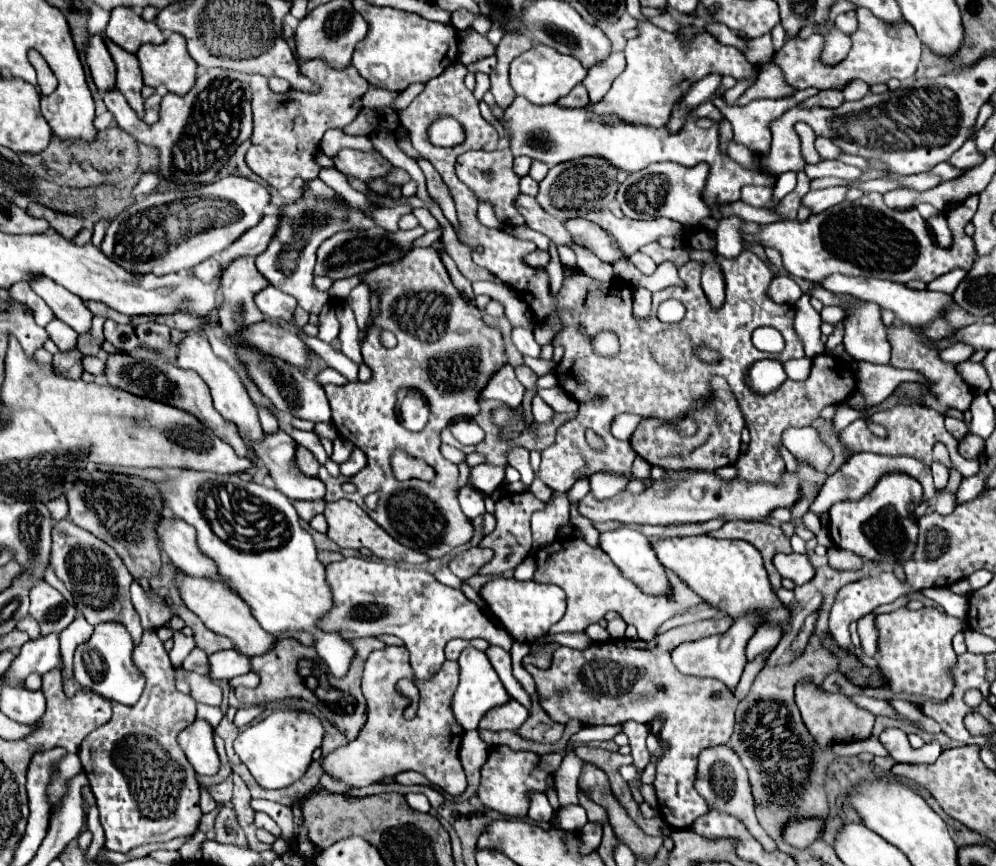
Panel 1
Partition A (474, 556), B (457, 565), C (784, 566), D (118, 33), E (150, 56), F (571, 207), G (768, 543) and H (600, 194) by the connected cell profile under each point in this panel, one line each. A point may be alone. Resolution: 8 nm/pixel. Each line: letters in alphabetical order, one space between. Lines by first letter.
A B
C
D
E
F H
G

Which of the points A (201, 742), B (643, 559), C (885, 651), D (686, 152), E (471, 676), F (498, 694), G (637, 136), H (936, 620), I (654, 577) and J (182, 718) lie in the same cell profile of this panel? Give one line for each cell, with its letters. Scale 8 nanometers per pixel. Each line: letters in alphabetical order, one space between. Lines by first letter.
A
B I
C H
D G
E F
J

